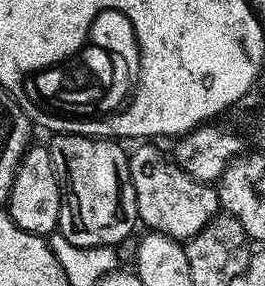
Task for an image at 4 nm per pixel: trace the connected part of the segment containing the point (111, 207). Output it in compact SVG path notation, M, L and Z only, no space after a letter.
M58 132L53 139L48 139L47 145L51 152L51 160L55 164L57 178L61 182L61 221L59 223L59 233L67 236L67 240L71 240L71 244L79 244L80 246L116 247L118 242L122 242L124 238L130 237L134 233L133 229L138 229L139 219L137 216L137 205L135 204L135 188L131 184L131 176L129 175L129 154L127 150L121 147L124 145L120 141L108 138L88 138L86 134L66 134L64 132Z

